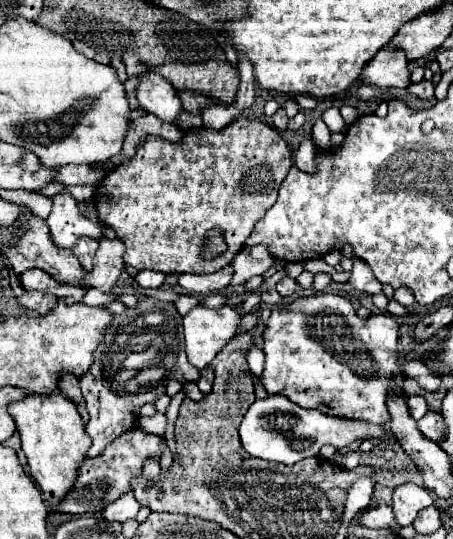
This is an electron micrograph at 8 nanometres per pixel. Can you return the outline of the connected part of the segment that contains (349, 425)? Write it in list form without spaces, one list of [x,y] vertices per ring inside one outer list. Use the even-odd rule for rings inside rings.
[[[272,394],[264,400],[256,400],[248,412],[244,414],[242,426],[242,446],[248,454],[254,458],[264,458],[280,464],[294,464],[308,456],[318,456],[318,450],[324,444],[334,446],[336,450],[348,448],[356,440],[382,440],[384,438],[384,426],[364,422],[364,420],[350,420],[350,418],[336,418],[328,414],[320,414],[320,410],[306,410],[294,402],[290,402],[286,396]],[[278,416],[286,418],[286,424],[278,426]],[[294,442],[302,444],[302,450],[294,448]]]

